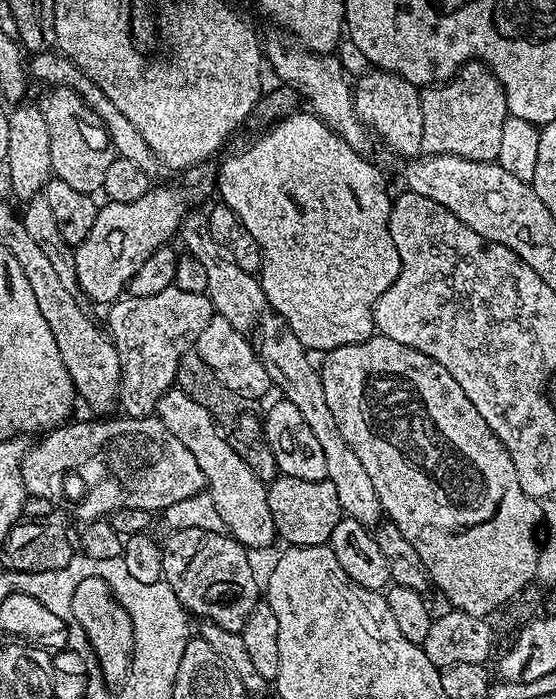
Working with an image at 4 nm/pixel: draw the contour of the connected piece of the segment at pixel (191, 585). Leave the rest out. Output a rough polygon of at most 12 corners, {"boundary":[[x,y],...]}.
{"boundary":[[178,530],[163,581],[184,611],[242,631],[262,600],[249,549]]}

